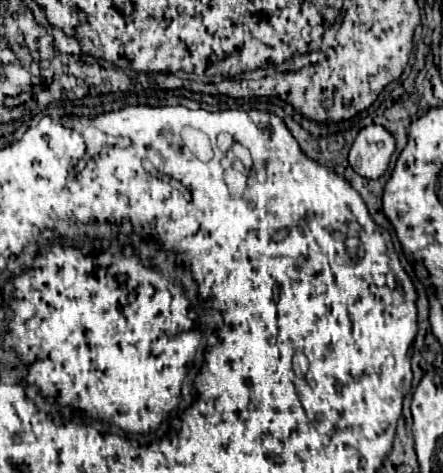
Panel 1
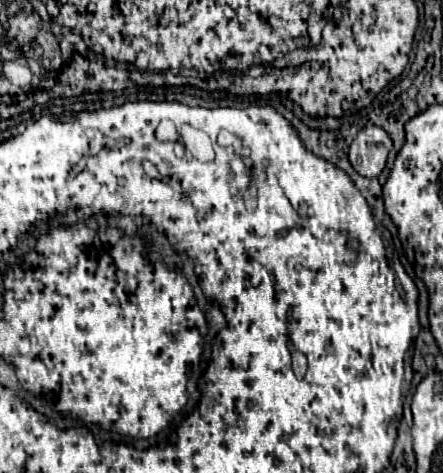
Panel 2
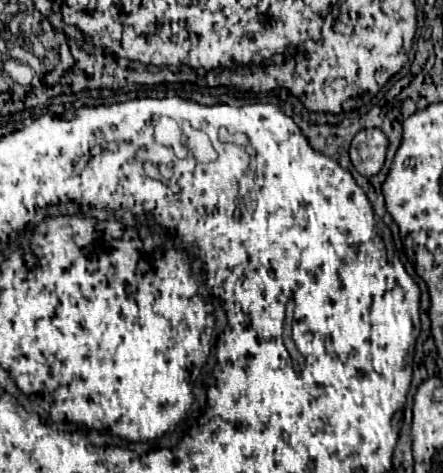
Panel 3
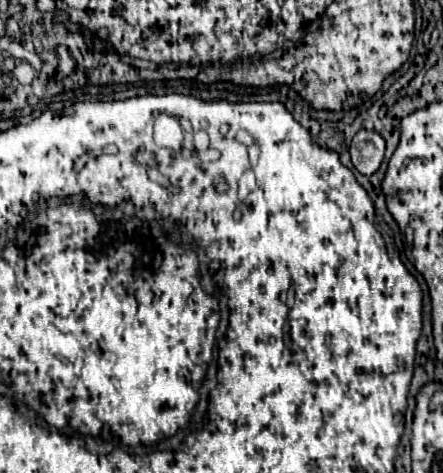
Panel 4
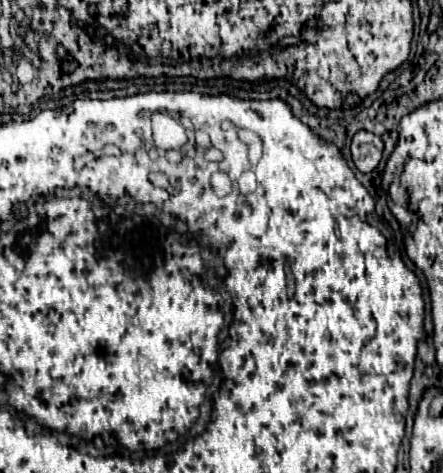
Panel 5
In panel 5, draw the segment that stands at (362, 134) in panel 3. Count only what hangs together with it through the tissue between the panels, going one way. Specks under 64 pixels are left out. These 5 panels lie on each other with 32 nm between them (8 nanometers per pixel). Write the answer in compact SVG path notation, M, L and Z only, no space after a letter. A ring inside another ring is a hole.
M366 130L356 132L356 136L352 138L352 160L356 164L356 168L364 174L370 174L378 168L380 160L382 160L382 150L384 150L384 142Z

